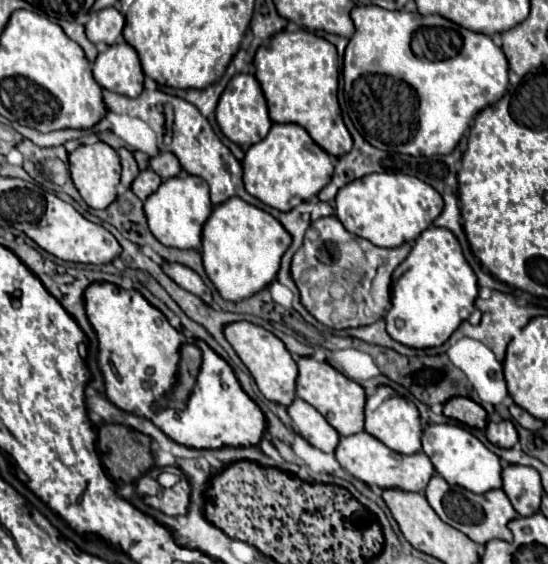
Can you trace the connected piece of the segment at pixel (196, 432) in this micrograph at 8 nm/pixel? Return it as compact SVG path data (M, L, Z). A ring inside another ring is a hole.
M194 340L194 344L202 350L202 356L214 358L202 358L194 390L190 392L184 410L174 410L174 424L160 424L160 430L166 432L174 442L190 448L258 444L264 434L264 414L242 390L232 368L202 340Z

